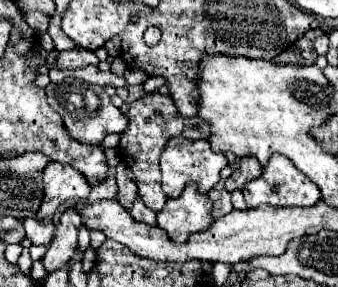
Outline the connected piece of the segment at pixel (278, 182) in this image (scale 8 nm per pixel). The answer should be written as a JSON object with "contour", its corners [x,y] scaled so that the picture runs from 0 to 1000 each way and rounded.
{"contour":[[[811,537],[793,564],[793,578],[781,585],[775,613],[734,634],[722,648],[722,697],[734,711],[734,725],[763,725],[769,711],[793,711],[811,725],[834,725],[834,718],[929,718],[953,676],[947,655],[905,613],[893,606],[852,551],[840,551],[834,537]]]}

